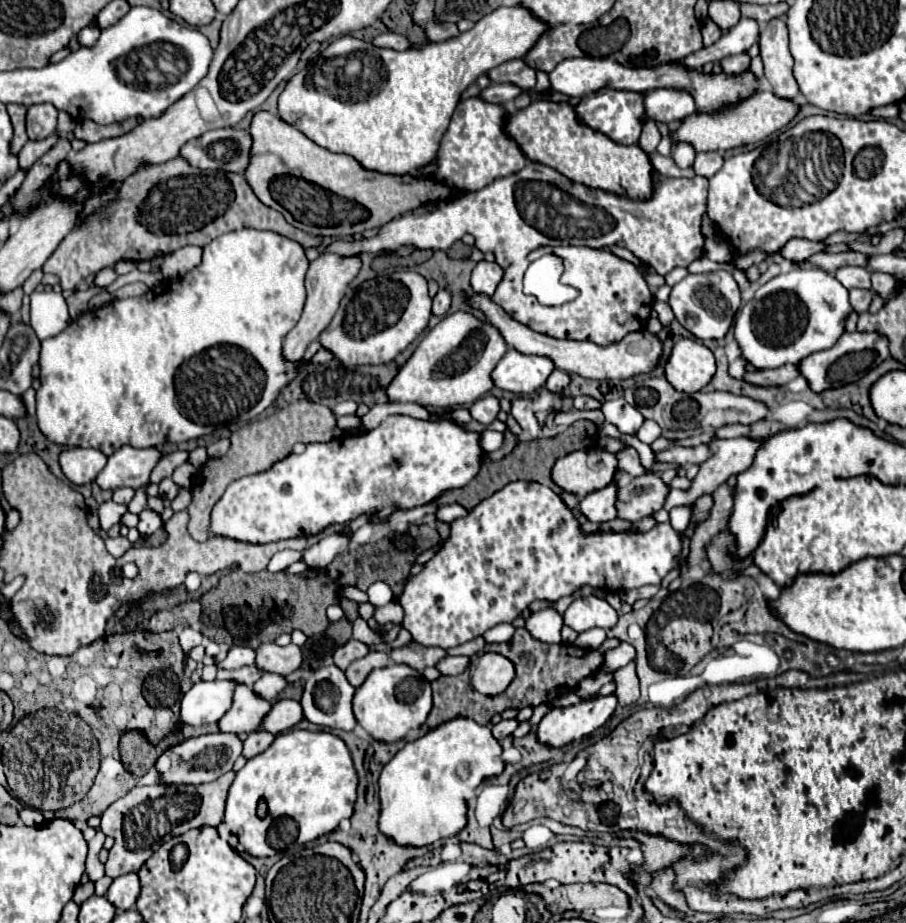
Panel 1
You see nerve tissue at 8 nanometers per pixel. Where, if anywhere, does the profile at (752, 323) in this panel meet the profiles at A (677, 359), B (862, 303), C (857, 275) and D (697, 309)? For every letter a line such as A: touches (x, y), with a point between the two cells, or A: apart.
A: apart
B: touches (850, 301)
C: touches (840, 282)
D: touches (737, 313)

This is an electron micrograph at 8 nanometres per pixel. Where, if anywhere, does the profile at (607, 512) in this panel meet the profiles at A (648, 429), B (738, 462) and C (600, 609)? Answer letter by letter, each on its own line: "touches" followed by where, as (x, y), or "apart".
A: apart
B: apart
C: apart

